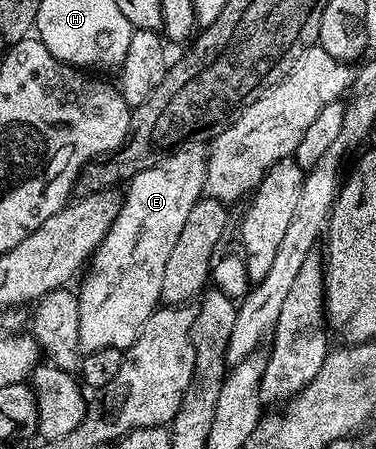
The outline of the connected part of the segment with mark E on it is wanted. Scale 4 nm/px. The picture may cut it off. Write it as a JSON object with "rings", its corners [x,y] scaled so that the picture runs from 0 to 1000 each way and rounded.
{"rings":[[[476,330],[460,343],[449,343],[441,352],[428,352],[415,365],[404,365],[404,374],[383,374],[383,383],[359,388],[343,399],[338,423],[330,423],[324,445],[324,470],[314,477],[301,501],[293,503],[293,519],[282,523],[282,532],[261,546],[261,555],[250,559],[234,584],[234,601],[242,610],[218,628],[218,646],[205,648],[207,684],[213,686],[213,731],[207,733],[207,766],[221,782],[237,784],[255,775],[309,775],[332,782],[362,757],[362,748],[372,748],[372,739],[383,731],[383,722],[394,713],[394,704],[404,704],[410,693],[423,688],[426,666],[431,661],[431,635],[436,633],[436,595],[447,588],[447,568],[457,563],[457,550],[468,546],[468,535],[479,526],[479,517],[489,508],[489,490],[500,490],[500,472],[511,472],[511,463],[527,452],[529,441],[540,439],[548,414],[548,363],[535,341],[505,334],[516,330]]]}

